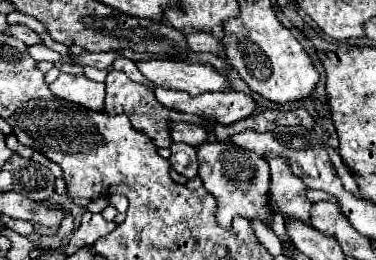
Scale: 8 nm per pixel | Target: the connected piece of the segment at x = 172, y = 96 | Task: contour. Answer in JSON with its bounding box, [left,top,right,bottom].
[153,86,259,125]

